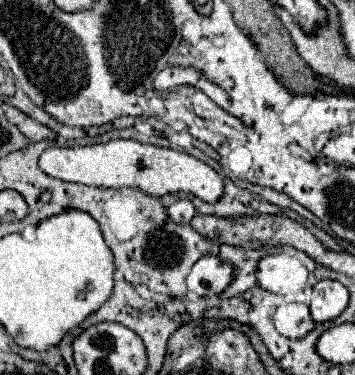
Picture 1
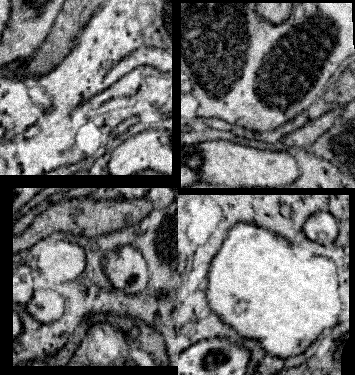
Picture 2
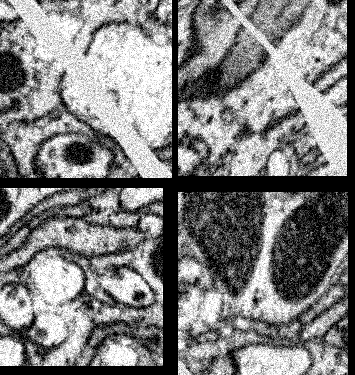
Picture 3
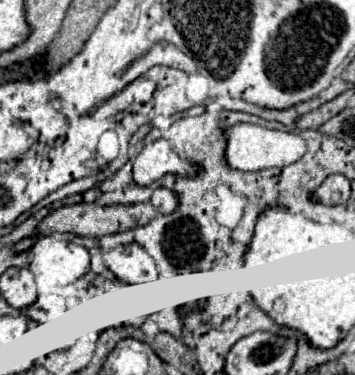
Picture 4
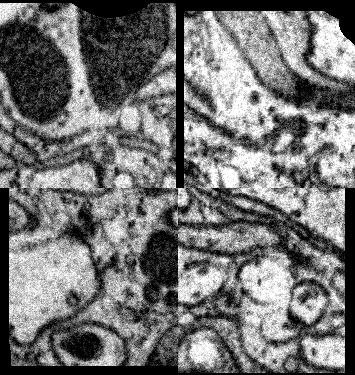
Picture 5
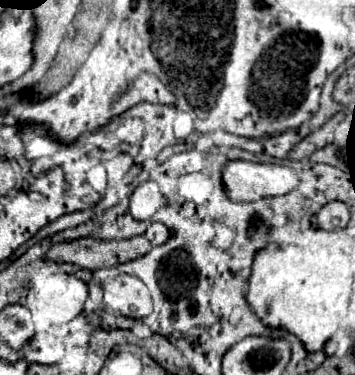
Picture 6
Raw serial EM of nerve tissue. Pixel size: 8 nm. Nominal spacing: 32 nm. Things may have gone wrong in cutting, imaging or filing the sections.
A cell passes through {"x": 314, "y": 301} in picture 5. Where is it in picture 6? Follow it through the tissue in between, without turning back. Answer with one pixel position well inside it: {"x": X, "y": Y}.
{"x": 15, "y": 326}

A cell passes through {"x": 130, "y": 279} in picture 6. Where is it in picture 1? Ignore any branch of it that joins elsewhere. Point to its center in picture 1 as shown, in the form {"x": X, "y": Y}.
{"x": 208, "y": 276}

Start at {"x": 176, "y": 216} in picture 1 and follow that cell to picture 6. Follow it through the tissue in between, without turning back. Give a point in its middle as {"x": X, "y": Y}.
{"x": 158, "y": 233}

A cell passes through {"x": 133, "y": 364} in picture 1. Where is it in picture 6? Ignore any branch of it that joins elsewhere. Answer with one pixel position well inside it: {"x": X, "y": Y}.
{"x": 253, "y": 368}

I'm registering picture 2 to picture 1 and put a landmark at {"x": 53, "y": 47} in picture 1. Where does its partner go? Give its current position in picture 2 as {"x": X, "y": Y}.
{"x": 289, "y": 60}

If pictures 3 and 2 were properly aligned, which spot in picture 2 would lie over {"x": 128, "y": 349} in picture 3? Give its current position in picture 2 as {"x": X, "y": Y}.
{"x": 112, "y": 339}

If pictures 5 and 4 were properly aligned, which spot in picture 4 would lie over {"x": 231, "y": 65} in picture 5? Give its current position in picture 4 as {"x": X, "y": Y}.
{"x": 111, "y": 31}

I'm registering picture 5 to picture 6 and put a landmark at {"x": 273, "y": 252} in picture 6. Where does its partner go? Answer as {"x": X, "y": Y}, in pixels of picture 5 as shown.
{"x": 69, "y": 248}

